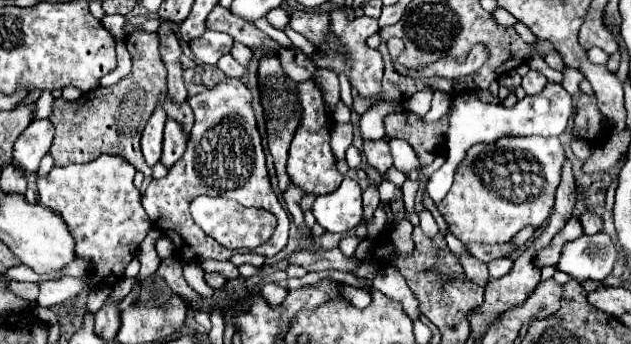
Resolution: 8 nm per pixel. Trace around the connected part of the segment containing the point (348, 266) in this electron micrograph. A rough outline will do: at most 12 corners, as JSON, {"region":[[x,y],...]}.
{"region":[[340,249],[288,255],[290,265],[310,271],[354,273],[362,259]]}

